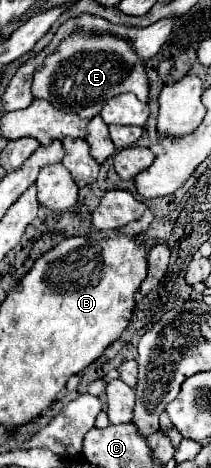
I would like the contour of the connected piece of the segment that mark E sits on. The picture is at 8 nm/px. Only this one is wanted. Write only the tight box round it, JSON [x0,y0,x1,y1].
[34,34,148,120]

